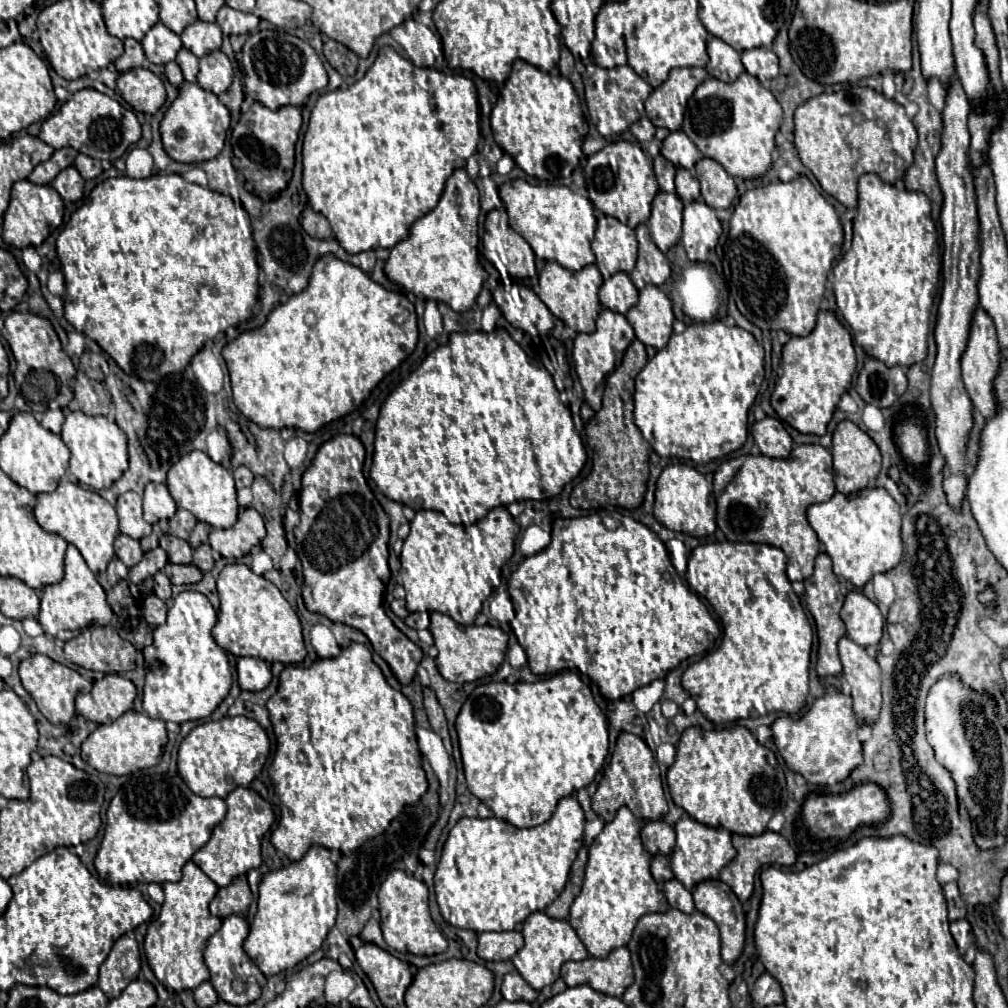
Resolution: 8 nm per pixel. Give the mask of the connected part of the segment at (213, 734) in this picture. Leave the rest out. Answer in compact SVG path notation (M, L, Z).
M225 716L195 726L179 746L179 776L197 796L225 798L237 786L249 786L269 756L265 730L247 716Z

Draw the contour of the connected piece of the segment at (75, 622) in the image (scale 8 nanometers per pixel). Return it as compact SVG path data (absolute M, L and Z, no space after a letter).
M69 544L65 554L65 578L57 584L45 586L41 594L41 612L37 616L39 624L43 626L45 634L59 638L59 640L71 640L75 638L83 628L87 626L105 626L113 618L113 612L105 600L105 590L97 582L95 574L85 564L81 552Z

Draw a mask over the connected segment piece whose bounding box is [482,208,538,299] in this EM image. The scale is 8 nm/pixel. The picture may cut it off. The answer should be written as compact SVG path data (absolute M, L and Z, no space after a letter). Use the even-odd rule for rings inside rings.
M504 208L491 210L487 214L482 245L482 254L499 272L498 286L502 287L502 299L511 299L508 294L511 292L513 284L525 284L528 286L531 279L538 274L536 257L531 246L507 224L507 212Z

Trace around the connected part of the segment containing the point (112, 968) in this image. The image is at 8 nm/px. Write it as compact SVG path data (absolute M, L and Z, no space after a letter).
M121 936L113 944L107 960L99 968L97 986L105 992L107 998L117 998L123 992L123 988L137 978L139 968L141 958L137 942L129 936Z

